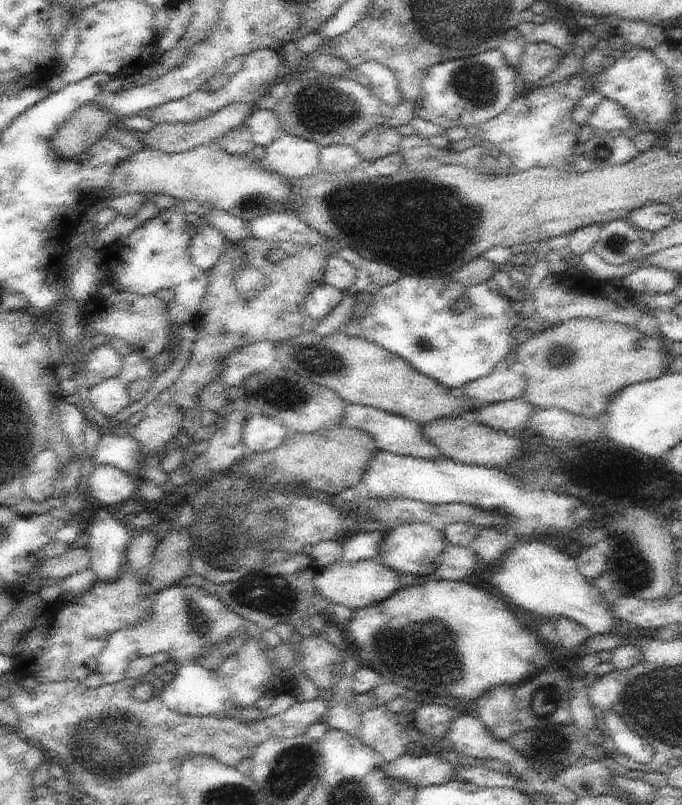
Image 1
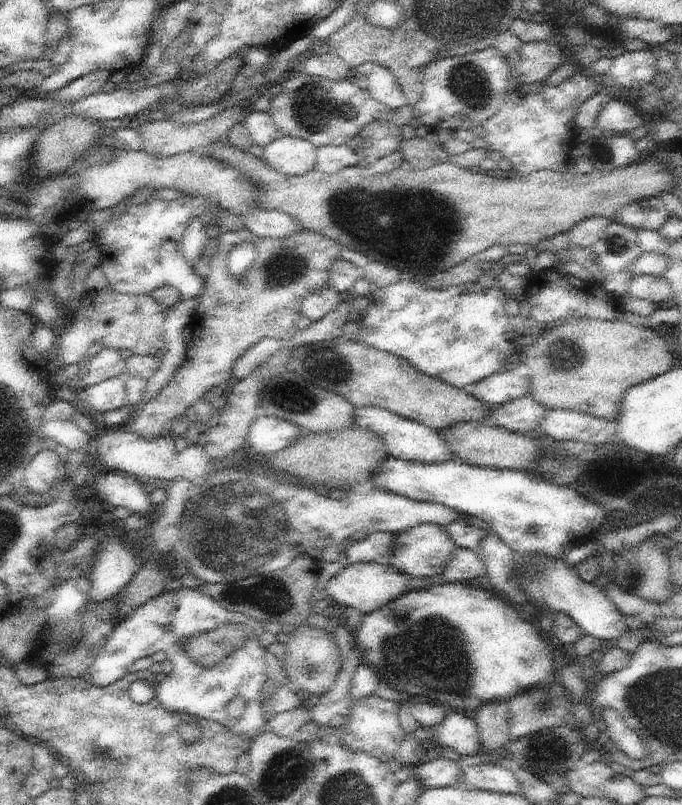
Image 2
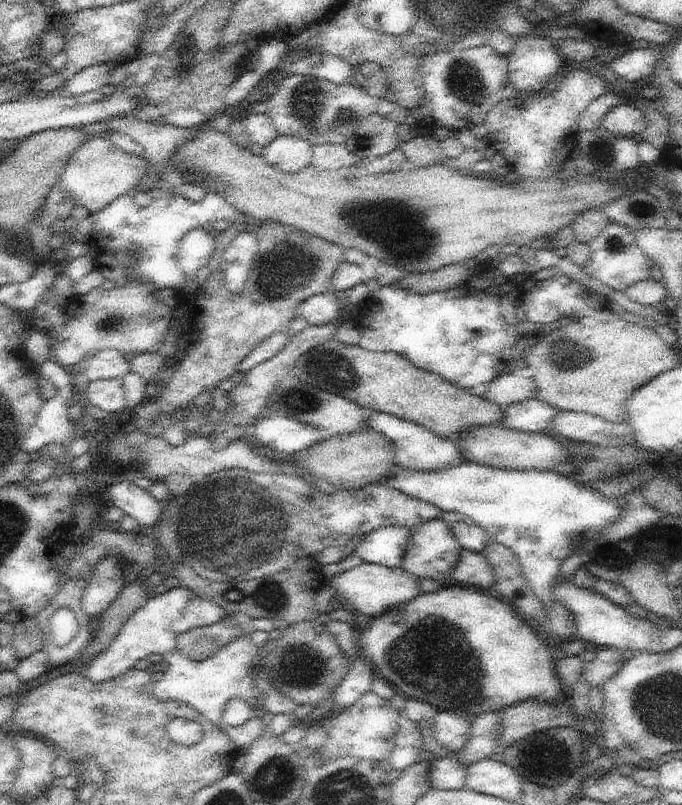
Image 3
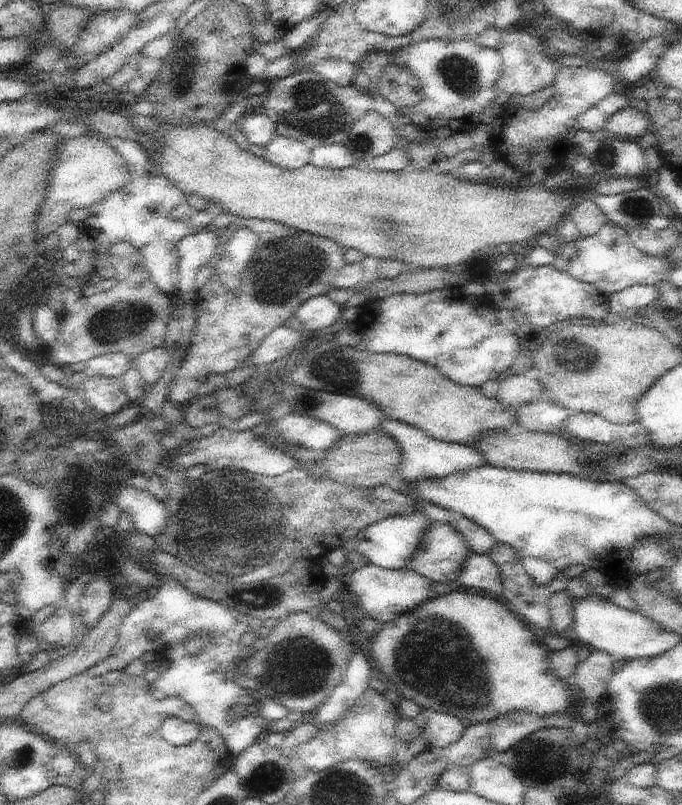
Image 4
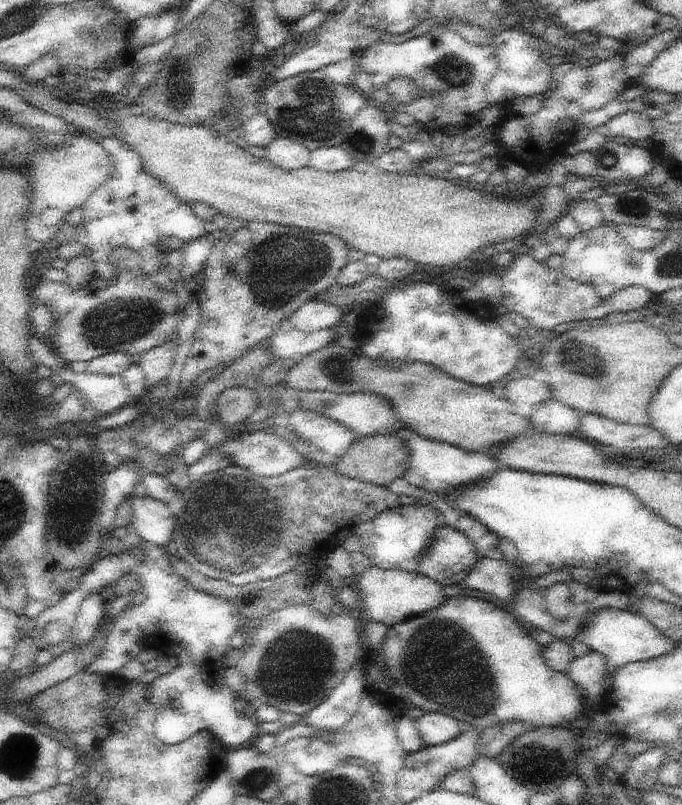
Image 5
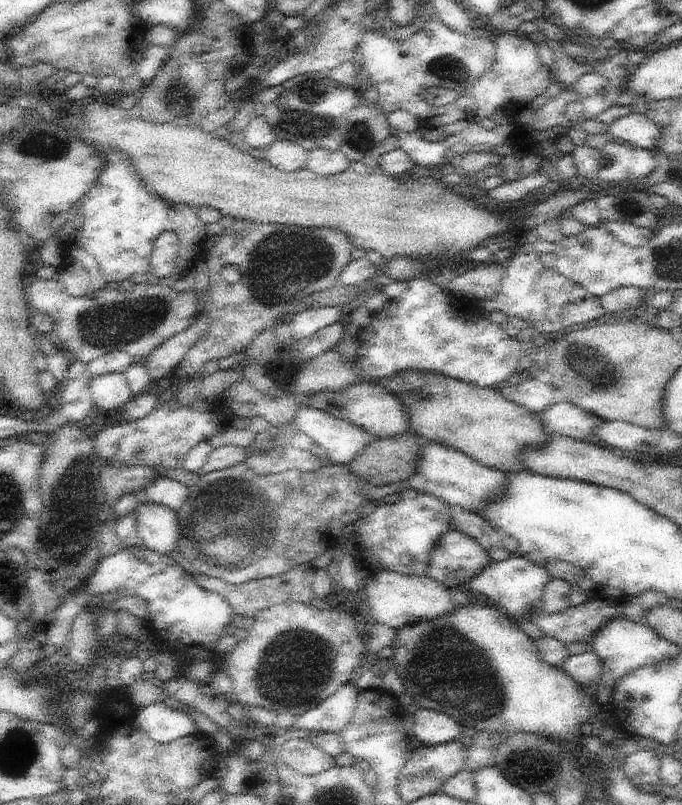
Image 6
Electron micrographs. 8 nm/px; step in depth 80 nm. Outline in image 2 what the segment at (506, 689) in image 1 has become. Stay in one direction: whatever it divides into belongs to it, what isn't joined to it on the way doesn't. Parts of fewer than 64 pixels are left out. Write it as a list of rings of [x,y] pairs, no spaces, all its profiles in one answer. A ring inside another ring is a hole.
[[[492,701],[478,709],[476,722],[479,736],[483,740],[479,754],[495,755],[499,749],[504,748],[511,739],[510,717],[509,701]]]

